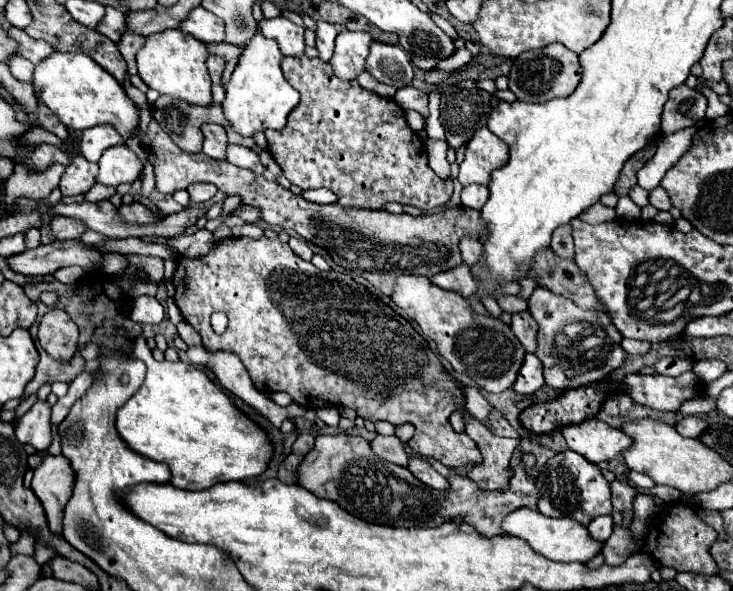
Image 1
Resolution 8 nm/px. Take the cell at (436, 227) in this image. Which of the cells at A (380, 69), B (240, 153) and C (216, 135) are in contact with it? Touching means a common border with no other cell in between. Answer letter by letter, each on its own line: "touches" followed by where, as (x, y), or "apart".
A: apart
B: touches (244, 167)
C: touches (212, 157)

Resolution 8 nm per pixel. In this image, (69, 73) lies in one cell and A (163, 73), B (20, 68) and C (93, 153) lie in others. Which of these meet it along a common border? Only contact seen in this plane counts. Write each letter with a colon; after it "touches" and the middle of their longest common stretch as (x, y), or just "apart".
A: apart
B: touches (32, 73)
C: touches (111, 125)

